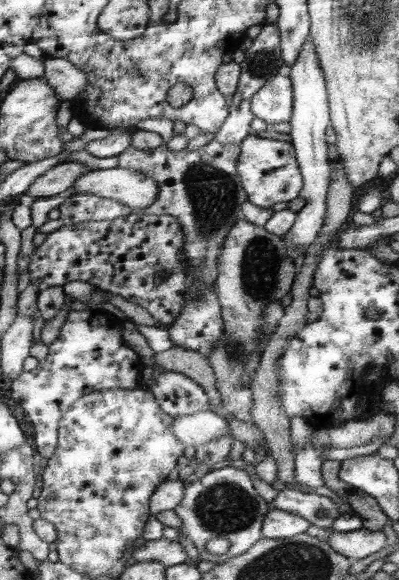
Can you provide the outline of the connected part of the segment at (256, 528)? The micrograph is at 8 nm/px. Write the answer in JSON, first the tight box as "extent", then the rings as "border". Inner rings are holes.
{"extent":[173,466,272,563],"border":[[[225,466],[210,470],[198,480],[192,478],[192,482],[185,487],[184,499],[173,510],[182,520],[182,535],[192,540],[200,560],[224,563],[245,554],[264,537],[262,524],[272,506],[258,494],[253,484],[248,472]],[[215,538],[227,539],[231,543],[225,554],[215,555],[206,550],[206,543]]]}

